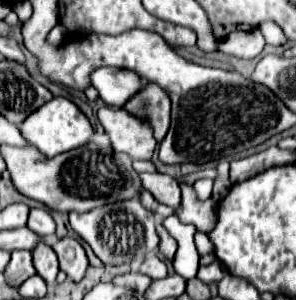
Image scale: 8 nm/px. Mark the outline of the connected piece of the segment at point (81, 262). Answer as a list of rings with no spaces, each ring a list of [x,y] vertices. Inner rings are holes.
[[[65,236],[65,238],[59,238],[55,244],[53,244],[53,250],[59,258],[59,268],[71,278],[71,280],[81,280],[87,266],[89,266],[89,260],[85,256],[85,250],[83,246],[71,238],[71,236]]]

